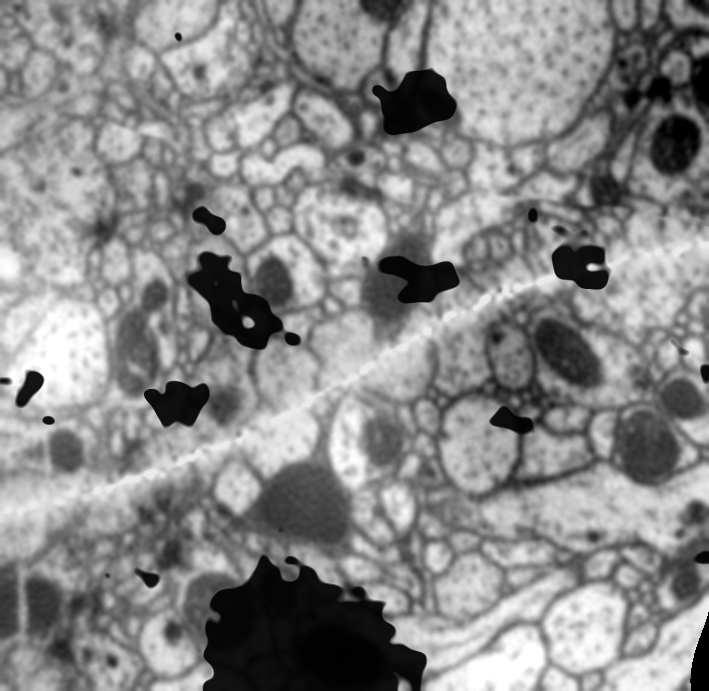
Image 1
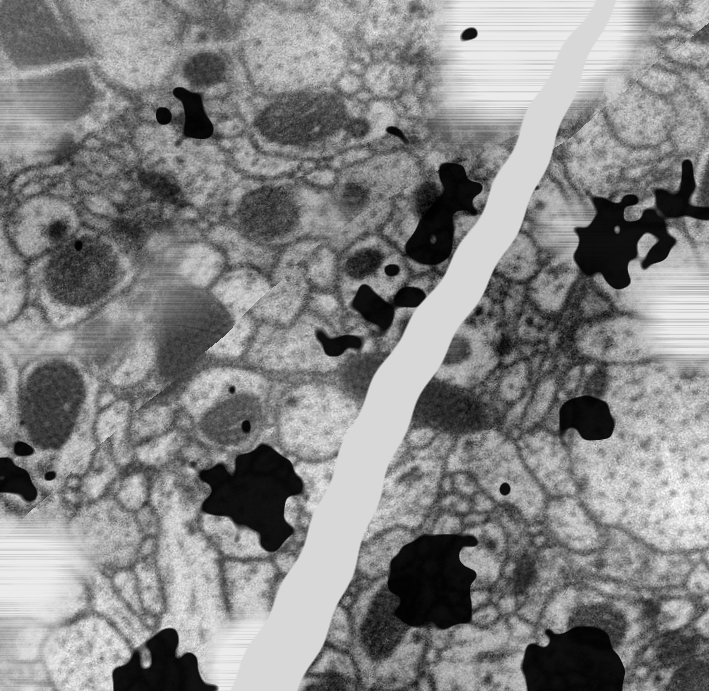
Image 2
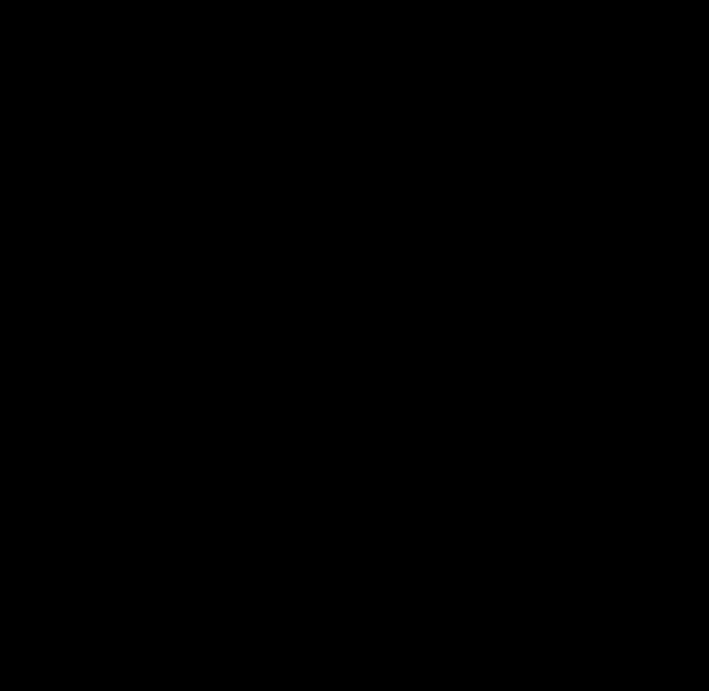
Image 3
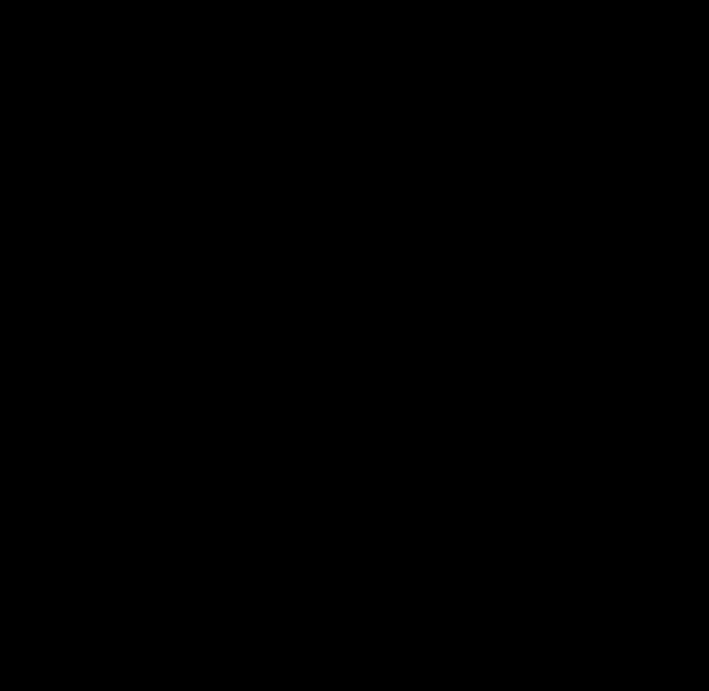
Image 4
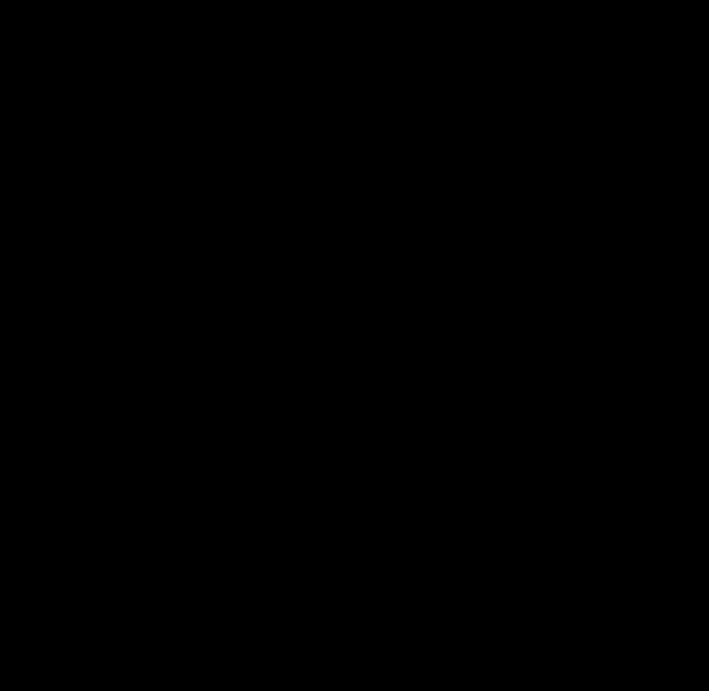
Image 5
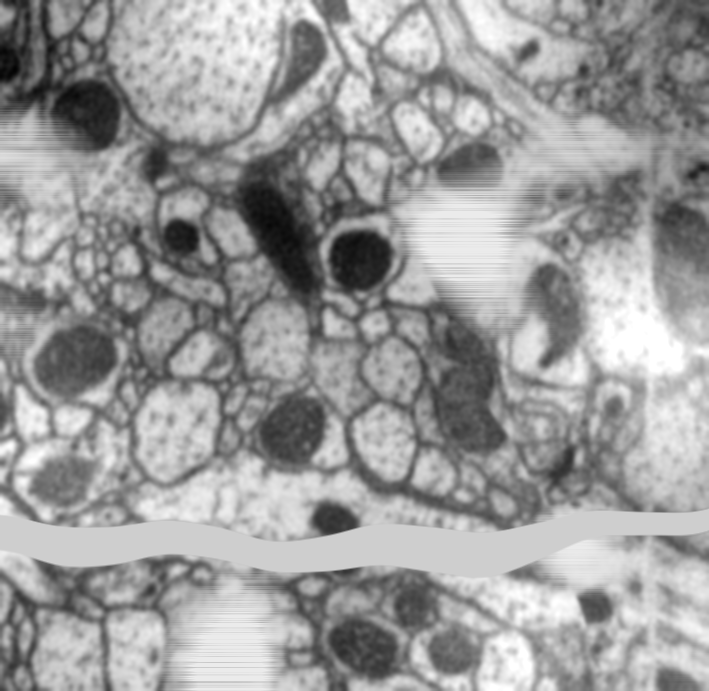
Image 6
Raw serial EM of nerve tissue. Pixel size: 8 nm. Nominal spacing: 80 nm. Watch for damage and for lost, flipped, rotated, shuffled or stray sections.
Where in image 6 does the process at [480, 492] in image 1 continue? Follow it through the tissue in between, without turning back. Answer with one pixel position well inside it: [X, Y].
[177, 426]

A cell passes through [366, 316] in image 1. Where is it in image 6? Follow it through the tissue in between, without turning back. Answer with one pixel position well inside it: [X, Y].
[334, 364]

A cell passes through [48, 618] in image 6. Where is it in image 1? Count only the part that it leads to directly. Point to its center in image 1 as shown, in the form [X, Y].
[583, 629]

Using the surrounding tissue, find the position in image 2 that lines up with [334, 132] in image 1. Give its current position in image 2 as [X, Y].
[553, 282]

